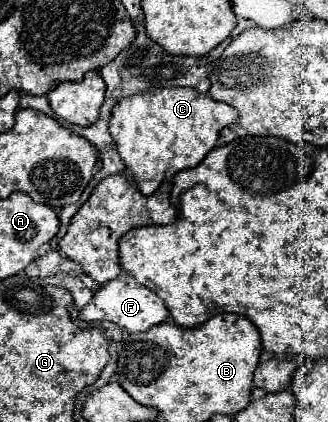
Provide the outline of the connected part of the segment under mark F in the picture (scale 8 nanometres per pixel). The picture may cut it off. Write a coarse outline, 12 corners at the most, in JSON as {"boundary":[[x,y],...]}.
{"boundary":[[129,274],[103,284],[79,314],[127,332],[169,316],[165,302]]}

